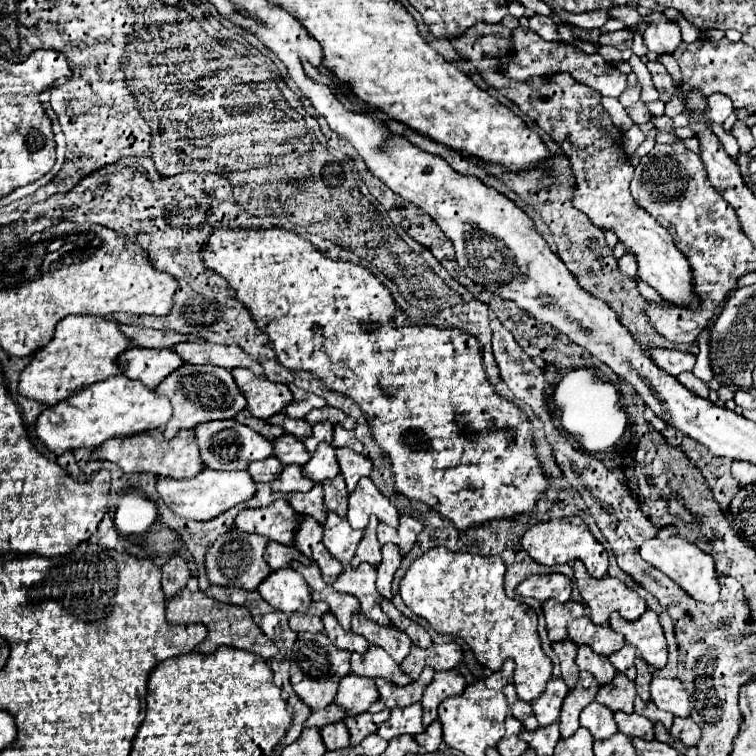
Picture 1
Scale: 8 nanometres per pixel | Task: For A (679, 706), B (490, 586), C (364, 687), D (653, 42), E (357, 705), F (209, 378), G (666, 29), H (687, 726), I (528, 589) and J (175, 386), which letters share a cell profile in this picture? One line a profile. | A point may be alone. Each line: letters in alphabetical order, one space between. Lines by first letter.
A
B
C E
D G
F J
H
I

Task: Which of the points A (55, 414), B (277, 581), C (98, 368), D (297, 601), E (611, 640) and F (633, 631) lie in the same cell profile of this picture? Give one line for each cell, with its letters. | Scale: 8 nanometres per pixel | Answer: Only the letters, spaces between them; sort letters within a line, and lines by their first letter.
A
B D
C
E
F

